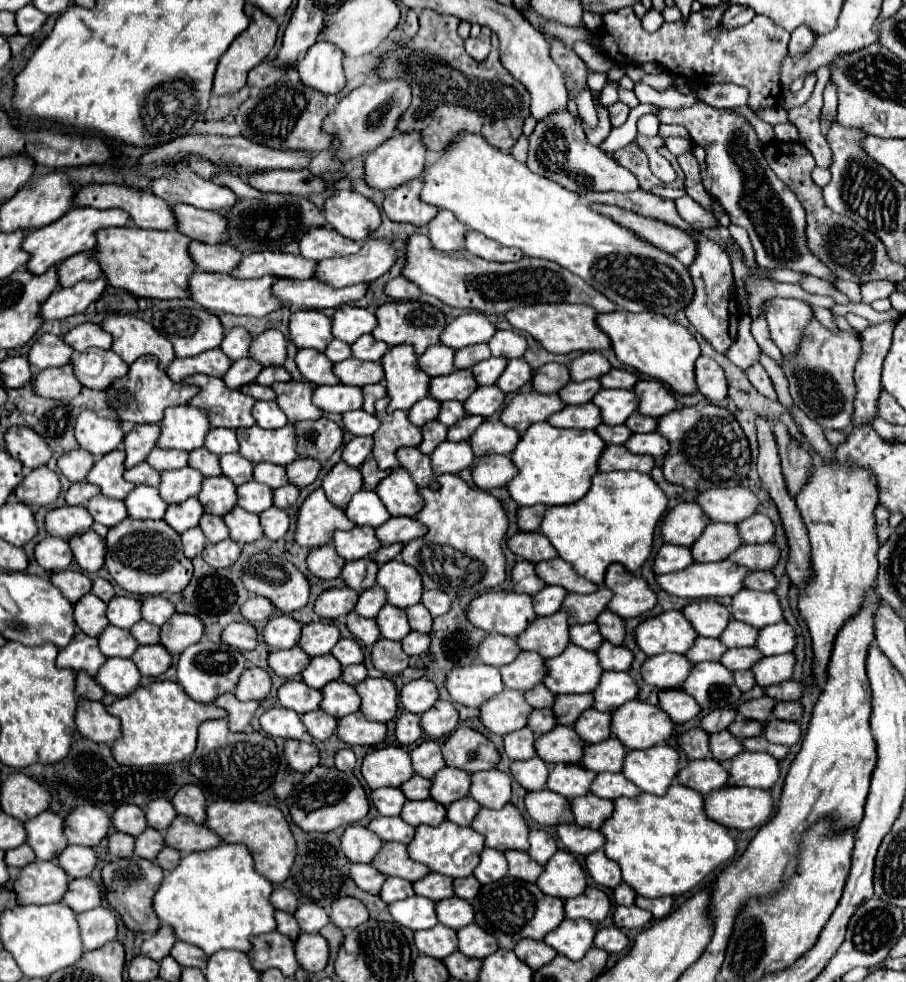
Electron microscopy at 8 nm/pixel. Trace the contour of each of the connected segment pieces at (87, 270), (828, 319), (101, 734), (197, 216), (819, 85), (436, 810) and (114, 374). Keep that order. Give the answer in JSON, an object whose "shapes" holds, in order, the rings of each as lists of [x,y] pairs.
{"shapes":[[[[92,251],[78,253],[58,265],[58,283],[60,287],[72,287],[78,281],[94,281],[102,277],[102,269],[92,257]]],[[[810,305],[812,309],[814,309],[814,317],[820,321],[826,328],[830,329],[834,333],[839,331],[839,328],[836,326],[834,322],[833,315],[830,315],[832,311],[830,309],[824,309],[824,307],[816,307],[816,305]]],[[[80,699],[76,709],[76,727],[82,737],[112,745],[118,737],[122,737],[120,719],[110,715],[100,701]]],[[[172,205],[172,213],[176,213],[176,231],[184,233],[190,239],[202,243],[220,243],[224,241],[226,221],[216,211],[196,209],[192,205]]],[[[830,65],[820,67],[815,72],[817,82],[812,97],[802,107],[788,109],[788,121],[796,125],[800,141],[804,141],[804,147],[812,153],[816,165],[824,169],[830,169],[832,149],[820,125],[820,109],[823,105],[823,91],[830,79],[830,69]]],[[[432,798],[424,799],[424,801],[406,801],[400,817],[414,827],[440,825],[446,819],[446,807]]],[[[90,347],[84,353],[74,353],[72,367],[78,381],[88,389],[106,389],[130,369],[114,351],[96,347]]]]}

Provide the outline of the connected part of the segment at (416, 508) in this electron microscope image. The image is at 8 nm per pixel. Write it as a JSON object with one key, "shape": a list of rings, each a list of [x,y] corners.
{"shape":[[[402,467],[394,469],[384,481],[380,481],[376,493],[394,517],[416,517],[424,507],[424,499],[418,493],[418,485]]]}

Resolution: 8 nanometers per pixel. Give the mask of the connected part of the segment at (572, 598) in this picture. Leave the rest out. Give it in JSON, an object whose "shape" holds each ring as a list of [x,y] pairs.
{"shape":[[[600,587],[596,593],[590,593],[590,595],[568,593],[562,603],[562,609],[570,615],[568,619],[570,625],[592,623],[606,609],[610,599],[612,599],[612,591],[608,587]]]}

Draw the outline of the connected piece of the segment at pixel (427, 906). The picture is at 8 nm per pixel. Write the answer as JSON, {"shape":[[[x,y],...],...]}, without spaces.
{"shape":[[[414,895],[410,899],[402,899],[402,901],[392,903],[388,909],[398,925],[418,931],[418,929],[430,929],[438,923],[434,905],[436,903],[432,899]]]}

